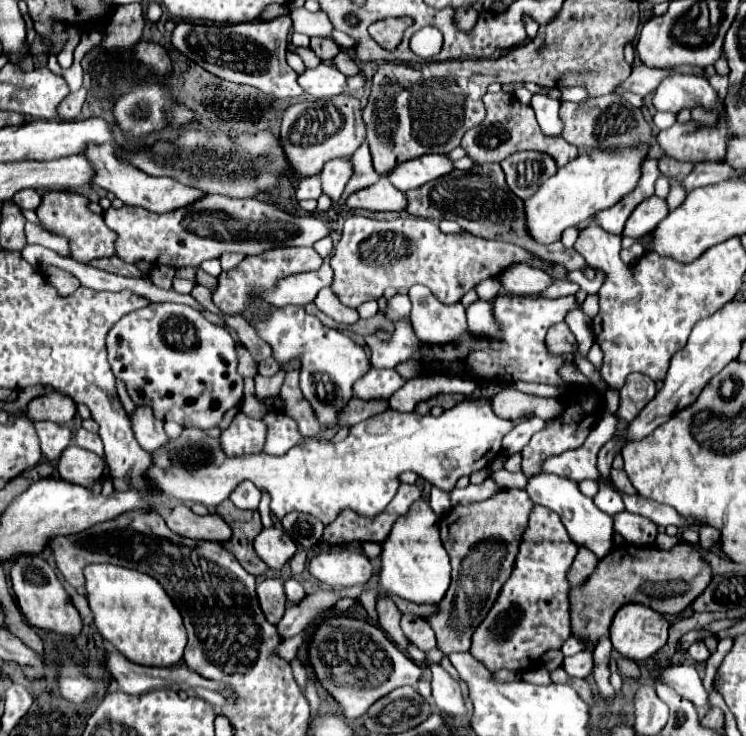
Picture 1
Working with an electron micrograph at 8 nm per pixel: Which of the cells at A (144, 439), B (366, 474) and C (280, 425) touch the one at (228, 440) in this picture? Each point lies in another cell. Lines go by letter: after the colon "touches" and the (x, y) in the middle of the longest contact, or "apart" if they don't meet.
A: apart
B: touches (235, 456)
C: touches (266, 433)

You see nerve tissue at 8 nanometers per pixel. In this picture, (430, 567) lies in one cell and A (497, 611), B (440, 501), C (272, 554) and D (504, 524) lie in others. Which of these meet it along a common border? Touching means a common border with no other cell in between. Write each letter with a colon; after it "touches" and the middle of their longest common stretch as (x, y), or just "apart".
A: apart
B: touches (433, 511)
C: apart
D: touches (449, 560)

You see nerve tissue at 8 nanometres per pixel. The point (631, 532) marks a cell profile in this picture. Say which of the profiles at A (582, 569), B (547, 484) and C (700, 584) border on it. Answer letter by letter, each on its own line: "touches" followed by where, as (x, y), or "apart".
A: apart
B: touches (612, 525)
C: touches (636, 544)

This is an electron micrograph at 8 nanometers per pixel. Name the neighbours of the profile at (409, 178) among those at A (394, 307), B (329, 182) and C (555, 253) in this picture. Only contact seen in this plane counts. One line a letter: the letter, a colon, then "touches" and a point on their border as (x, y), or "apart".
A: apart
B: apart
C: touches (429, 180)

